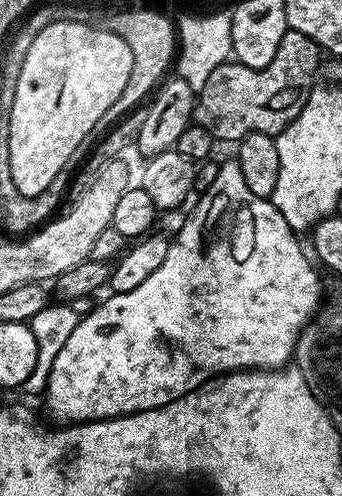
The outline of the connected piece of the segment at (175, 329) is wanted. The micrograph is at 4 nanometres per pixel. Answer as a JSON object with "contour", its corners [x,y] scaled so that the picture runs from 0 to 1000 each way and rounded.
{"contour":[[[667,317],[658,329],[646,327],[637,335],[637,357],[626,357],[626,373],[614,373],[614,381],[594,387],[582,395],[585,403],[573,409],[573,419],[550,433],[550,444],[526,458],[526,468],[515,474],[515,484],[506,480],[491,494],[491,508],[485,510],[485,526],[474,526],[474,534],[462,534],[462,542],[450,550],[439,550],[439,558],[427,558],[427,567],[415,567],[415,575],[404,575],[404,583],[380,583],[377,587],[342,587],[319,593],[319,603],[307,611],[292,611],[272,623],[260,635],[249,633],[231,655],[216,663],[216,671],[205,671],[205,679],[193,685],[193,696],[181,696],[181,706],[170,710],[170,720],[158,720],[158,736],[146,744],[146,760],[140,762],[140,776],[135,782],[135,798],[140,796],[140,829],[167,845],[167,855],[208,857],[216,853],[281,853],[289,845],[342,845],[360,837],[389,837],[392,833],[415,833],[418,829],[439,829],[462,825],[474,817],[497,817],[497,808],[509,808],[520,800],[532,800],[544,792],[556,792],[567,784],[579,784],[611,764],[629,764],[640,758],[670,754],[684,748],[734,748],[740,744],[754,748],[804,748],[827,742],[830,732],[857,722],[865,690],[877,677],[880,667],[909,645],[912,637],[924,633],[930,621],[942,611],[942,587],[936,595],[936,554],[912,540],[915,524],[906,520],[904,508],[886,506],[877,500],[868,468],[854,464],[848,454],[836,454],[836,438],[825,438],[825,429],[813,429],[813,421],[801,415],[792,401],[769,401],[766,397],[743,397],[743,389],[731,389],[731,373],[719,373],[719,357],[708,357],[708,341],[687,319]]]}

